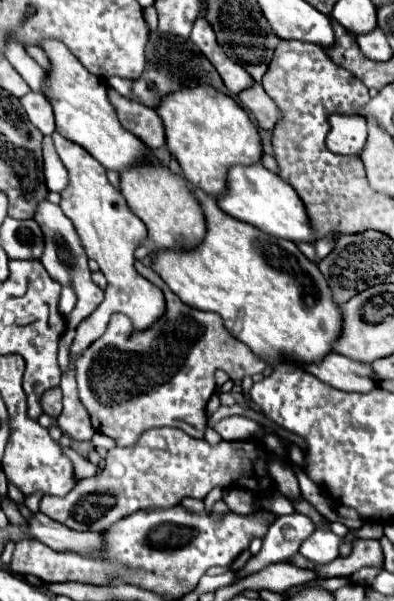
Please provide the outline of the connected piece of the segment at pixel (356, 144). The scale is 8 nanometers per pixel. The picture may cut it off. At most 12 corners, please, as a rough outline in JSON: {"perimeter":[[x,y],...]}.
{"perimeter":[[328,117],[328,149],[360,155],[368,141],[364,117]]}

